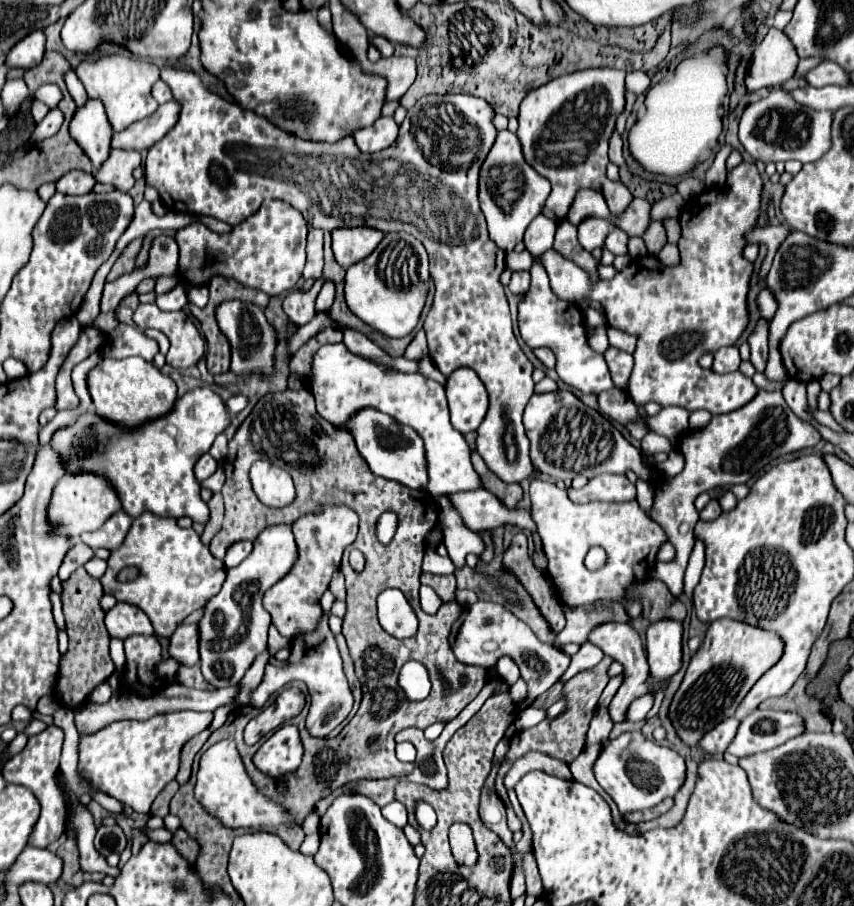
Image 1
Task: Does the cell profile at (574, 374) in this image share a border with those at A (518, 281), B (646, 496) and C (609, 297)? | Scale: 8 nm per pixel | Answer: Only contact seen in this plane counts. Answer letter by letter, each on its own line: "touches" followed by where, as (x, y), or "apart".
A: touches (529, 284)
B: apart
C: touches (550, 284)

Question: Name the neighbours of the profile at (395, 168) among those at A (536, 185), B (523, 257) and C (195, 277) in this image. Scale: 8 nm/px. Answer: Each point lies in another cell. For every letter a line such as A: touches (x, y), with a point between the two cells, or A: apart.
A: touches (479, 200)
B: touches (505, 260)
C: touches (278, 199)

